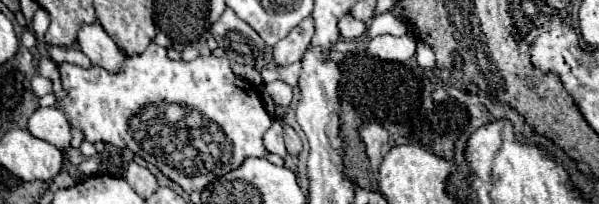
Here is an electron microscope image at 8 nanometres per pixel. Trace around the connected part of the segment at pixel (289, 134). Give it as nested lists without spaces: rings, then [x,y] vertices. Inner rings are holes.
[[[272,115],[272,119],[274,121],[282,121],[282,129],[284,129],[284,141],[286,141],[286,149],[288,149],[288,153],[294,157],[294,155],[298,155],[300,151],[302,151],[302,141],[300,141],[300,137],[298,137],[298,133],[284,121],[284,119],[280,119],[280,117],[274,117]]]

